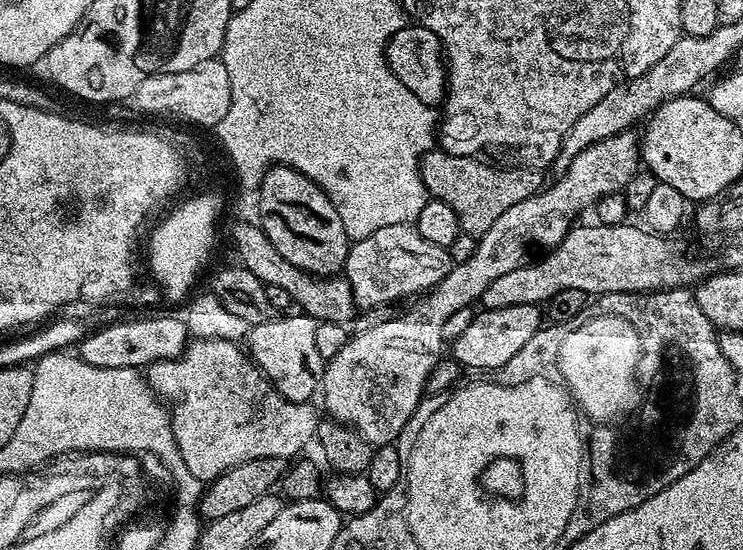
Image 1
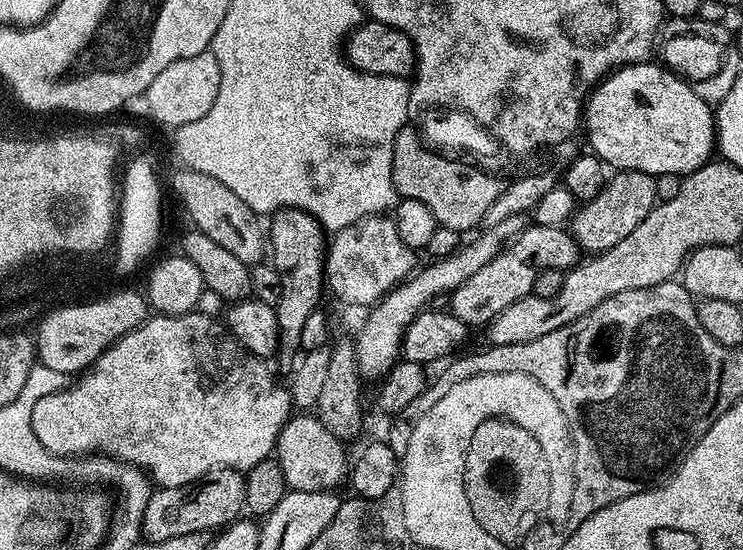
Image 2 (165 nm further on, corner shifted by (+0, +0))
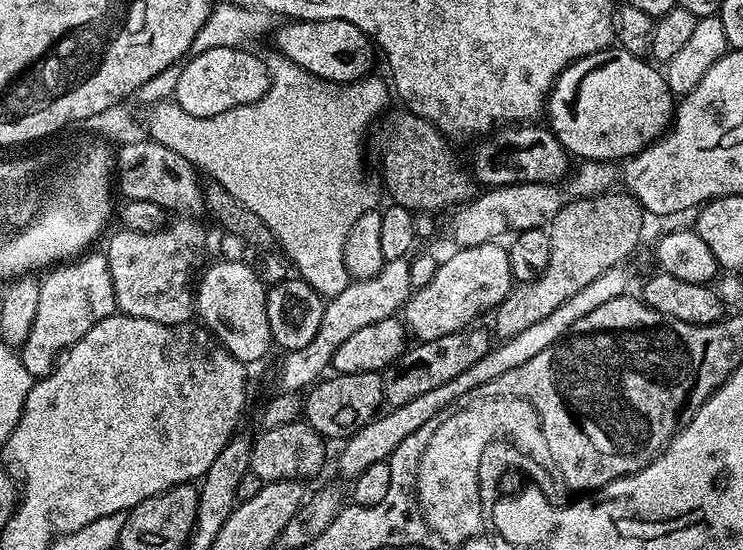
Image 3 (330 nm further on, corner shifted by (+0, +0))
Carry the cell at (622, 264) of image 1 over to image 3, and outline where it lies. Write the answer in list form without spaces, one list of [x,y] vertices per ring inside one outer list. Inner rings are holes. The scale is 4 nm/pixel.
[[[487,242],[469,248],[456,248],[453,253],[453,256],[437,263],[436,273],[419,285],[403,304],[405,329],[411,335],[413,332],[417,341],[433,340],[442,334],[461,331],[475,321],[472,319],[479,312],[495,309],[514,287],[508,250],[503,243]]]

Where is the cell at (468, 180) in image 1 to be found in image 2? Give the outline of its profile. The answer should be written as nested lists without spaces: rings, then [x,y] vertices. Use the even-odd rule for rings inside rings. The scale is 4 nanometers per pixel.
[[[405,126],[398,138],[394,138],[392,181],[397,197],[422,202],[430,209],[430,214],[434,214],[437,225],[466,234],[475,224],[483,223],[486,210],[490,210],[498,194],[502,194],[505,181],[475,163],[463,164],[460,160],[451,159],[454,159],[451,155],[427,148],[420,140],[417,129]]]

